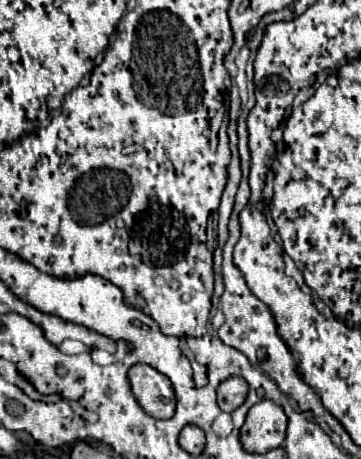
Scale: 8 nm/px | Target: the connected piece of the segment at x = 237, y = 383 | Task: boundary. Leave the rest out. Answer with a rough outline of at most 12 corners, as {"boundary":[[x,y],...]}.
{"boundary":[[243,377],[225,379],[217,389],[221,411],[231,413],[247,397]]}

